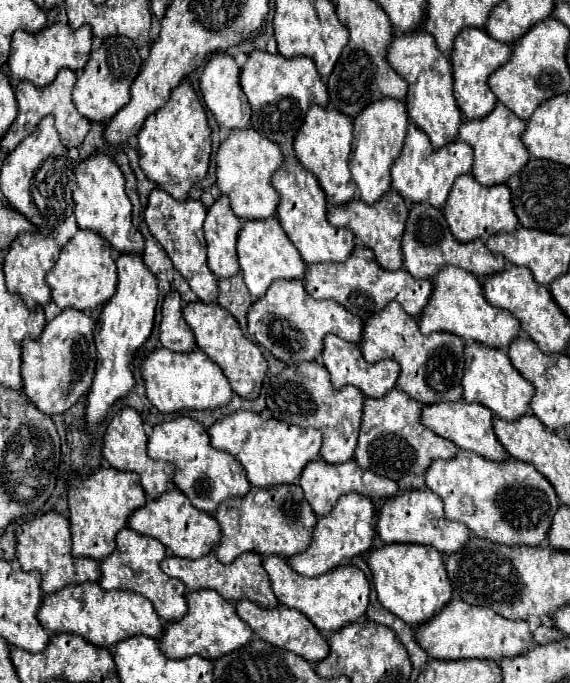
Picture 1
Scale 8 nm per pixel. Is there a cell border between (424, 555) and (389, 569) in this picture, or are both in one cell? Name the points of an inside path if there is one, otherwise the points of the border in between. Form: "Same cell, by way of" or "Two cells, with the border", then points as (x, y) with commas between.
Same cell, by way of (391, 570)

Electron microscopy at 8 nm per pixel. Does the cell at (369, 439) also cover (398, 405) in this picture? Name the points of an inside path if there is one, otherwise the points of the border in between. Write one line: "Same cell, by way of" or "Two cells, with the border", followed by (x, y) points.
Same cell, by way of (393, 426)

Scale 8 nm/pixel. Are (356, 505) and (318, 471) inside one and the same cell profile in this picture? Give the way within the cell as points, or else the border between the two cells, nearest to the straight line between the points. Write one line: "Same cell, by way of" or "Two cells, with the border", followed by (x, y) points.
Two cells, with the border (318, 517), (327, 516), (334, 509), (340, 496), (345, 496), (352, 492), (371, 498), (375, 502)

